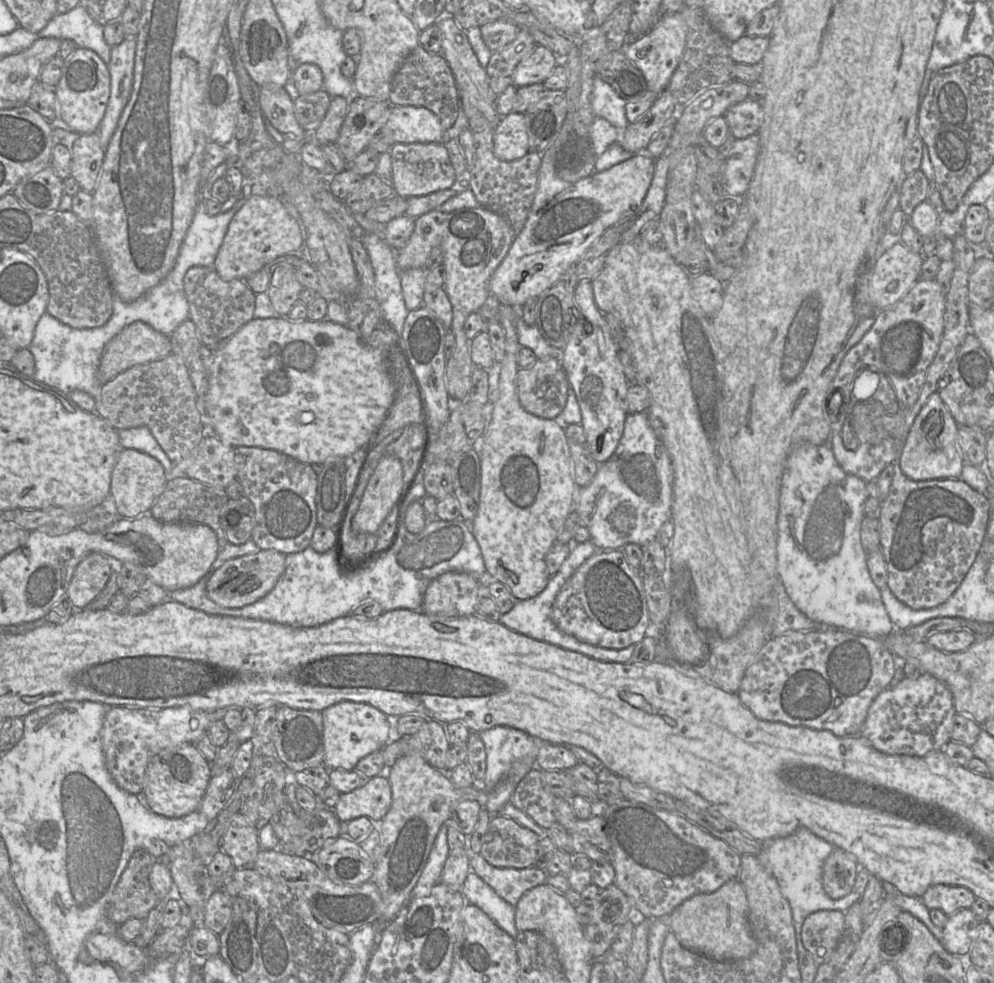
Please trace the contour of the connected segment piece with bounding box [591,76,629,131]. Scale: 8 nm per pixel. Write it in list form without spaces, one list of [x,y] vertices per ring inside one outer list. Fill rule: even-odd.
[[[595,76],[591,105],[594,115],[609,121],[613,126],[623,131],[629,122],[626,118],[627,102],[621,98],[610,84]]]

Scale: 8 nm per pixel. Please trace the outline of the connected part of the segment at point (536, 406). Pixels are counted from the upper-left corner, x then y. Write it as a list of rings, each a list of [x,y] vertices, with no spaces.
[[[555,357],[537,359],[532,366],[519,368],[516,386],[523,408],[544,419],[558,418],[570,390],[561,362]]]

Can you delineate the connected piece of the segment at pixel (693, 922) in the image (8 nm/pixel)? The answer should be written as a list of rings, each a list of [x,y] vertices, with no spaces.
[[[739,879],[727,881],[714,892],[685,900],[670,913],[669,926],[685,948],[716,961],[745,959],[757,949],[748,920],[746,892]]]

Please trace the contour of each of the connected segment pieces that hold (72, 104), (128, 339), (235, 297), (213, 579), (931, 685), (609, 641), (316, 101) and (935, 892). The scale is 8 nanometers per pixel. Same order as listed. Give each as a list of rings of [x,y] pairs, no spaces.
[[[77,47],[64,59],[62,75],[55,87],[59,119],[77,134],[97,132],[109,102],[110,91],[108,65],[93,50]]]
[[[133,322],[106,344],[98,368],[98,379],[105,384],[132,366],[162,360],[171,353],[168,336],[146,323]]]
[[[191,267],[184,277],[184,291],[189,305],[189,318],[195,324],[198,338],[211,350],[217,348],[254,318],[256,294],[243,280],[224,281],[214,268]]]
[[[260,549],[257,553],[240,556],[224,562],[210,577],[206,593],[219,606],[240,608],[267,595],[285,571],[286,554],[275,550]]]
[[[923,673],[916,679],[905,677],[894,687],[879,693],[868,709],[860,735],[882,753],[922,757],[931,751],[943,750],[951,741],[955,714],[953,695],[948,686]]]
[[[622,549],[598,550],[584,561],[561,587],[551,618],[564,633],[591,645],[624,649],[647,635],[649,612],[640,571],[627,561]]]
[[[325,90],[310,94],[299,94],[294,101],[294,112],[298,123],[312,135],[327,113],[332,97]]]
[[[936,884],[930,886],[920,899],[929,910],[939,909],[950,916],[970,908],[976,897],[965,887]]]

